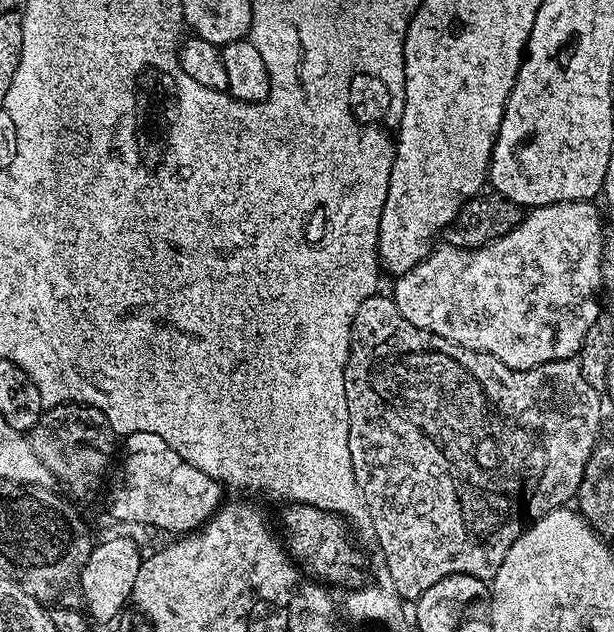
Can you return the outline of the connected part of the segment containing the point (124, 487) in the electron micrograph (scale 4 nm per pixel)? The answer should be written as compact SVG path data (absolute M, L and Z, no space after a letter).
M150 431L129 433L122 441L124 466L112 489L112 513L132 525L157 525L172 535L187 535L212 518L225 500L225 486L206 471L198 471L162 435Z

